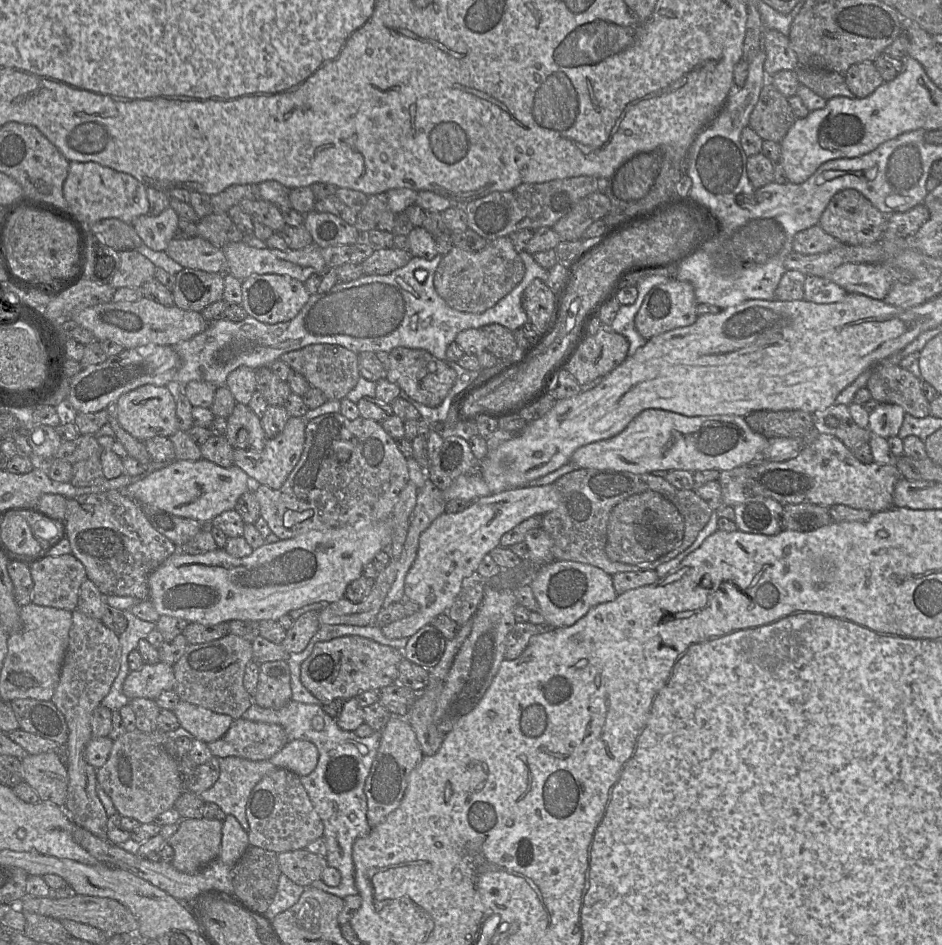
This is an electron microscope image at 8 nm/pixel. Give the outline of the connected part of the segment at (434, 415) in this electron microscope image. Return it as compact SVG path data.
M522 251L519 255L526 269L522 281L496 305L482 313L460 312L439 296L434 287L434 275L444 256L437 254L432 260L412 257L404 267L388 275L363 275L351 282L338 282L327 292L311 295L298 315L287 322L267 324L249 315L240 322L209 322L203 332L172 346L180 358L180 368L170 385L177 390L190 381L204 381L218 388L224 386L228 375L239 367L269 367L281 355L312 344L340 345L356 354L365 351L389 353L397 347L423 349L444 360L456 372L456 381L437 407L416 402L402 390L399 397L413 405L426 422L444 423L455 395L479 376L479 372L467 370L448 359L448 346L455 341L458 333L470 328L500 324L515 331L525 325L528 316L522 307L522 294L534 279L545 282L548 278L548 270L541 267L531 254Z

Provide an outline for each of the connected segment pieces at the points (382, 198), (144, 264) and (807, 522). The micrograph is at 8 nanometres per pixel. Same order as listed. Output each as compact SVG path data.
M386 193L369 196L364 208L357 214L354 225L363 235L370 230L392 232L396 214L389 206Z
M137 250L120 252L120 267L110 285L115 288L139 288L154 278L156 266Z
M811 503L787 504L781 519L783 530L808 532L832 522L829 507Z

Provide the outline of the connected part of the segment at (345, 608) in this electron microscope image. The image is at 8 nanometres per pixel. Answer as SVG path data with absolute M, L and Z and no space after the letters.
M390 559L388 565L378 573L373 588L365 600L352 603L346 598L326 605L319 612L322 625L369 626L375 625L376 616L383 607L399 568L399 559Z

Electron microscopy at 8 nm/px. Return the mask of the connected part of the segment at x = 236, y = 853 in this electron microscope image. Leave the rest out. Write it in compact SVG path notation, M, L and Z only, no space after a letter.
M227 815L223 822L219 859L226 865L234 866L249 846L248 832L234 816Z

